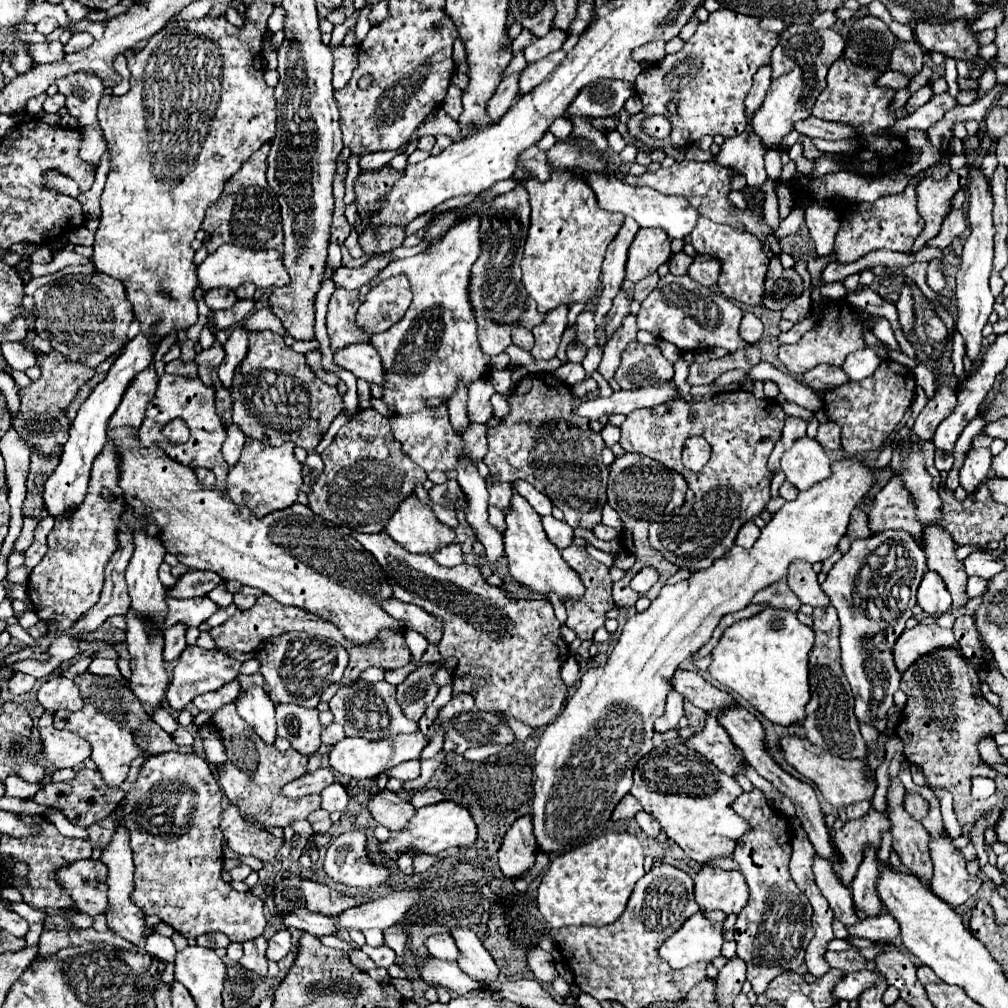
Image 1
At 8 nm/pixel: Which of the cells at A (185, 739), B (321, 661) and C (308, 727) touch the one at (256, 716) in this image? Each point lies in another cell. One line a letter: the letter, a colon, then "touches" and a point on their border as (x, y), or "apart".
A: apart
B: touches (271, 698)
C: touches (275, 720)

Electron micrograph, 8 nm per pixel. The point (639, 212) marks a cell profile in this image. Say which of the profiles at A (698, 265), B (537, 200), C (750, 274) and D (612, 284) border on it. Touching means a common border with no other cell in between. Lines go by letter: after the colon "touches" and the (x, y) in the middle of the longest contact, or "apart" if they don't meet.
A: apart
B: touches (596, 198)
C: touches (695, 224)
D: touches (634, 219)

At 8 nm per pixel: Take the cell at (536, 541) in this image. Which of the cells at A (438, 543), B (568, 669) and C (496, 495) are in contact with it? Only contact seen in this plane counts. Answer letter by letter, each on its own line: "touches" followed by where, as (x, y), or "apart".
A: apart
B: apart
C: touches (510, 504)

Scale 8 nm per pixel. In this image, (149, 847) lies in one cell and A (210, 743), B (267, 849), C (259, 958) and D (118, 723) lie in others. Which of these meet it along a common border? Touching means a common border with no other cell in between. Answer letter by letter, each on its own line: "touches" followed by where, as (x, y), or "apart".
A: touches (209, 764)
B: touches (219, 824)
C: touches (251, 939)
D: touches (172, 751)

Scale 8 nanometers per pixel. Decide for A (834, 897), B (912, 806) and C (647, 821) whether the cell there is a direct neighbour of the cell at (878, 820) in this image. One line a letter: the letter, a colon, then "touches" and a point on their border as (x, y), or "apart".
A: touches (839, 877)
B: apart
C: apart

